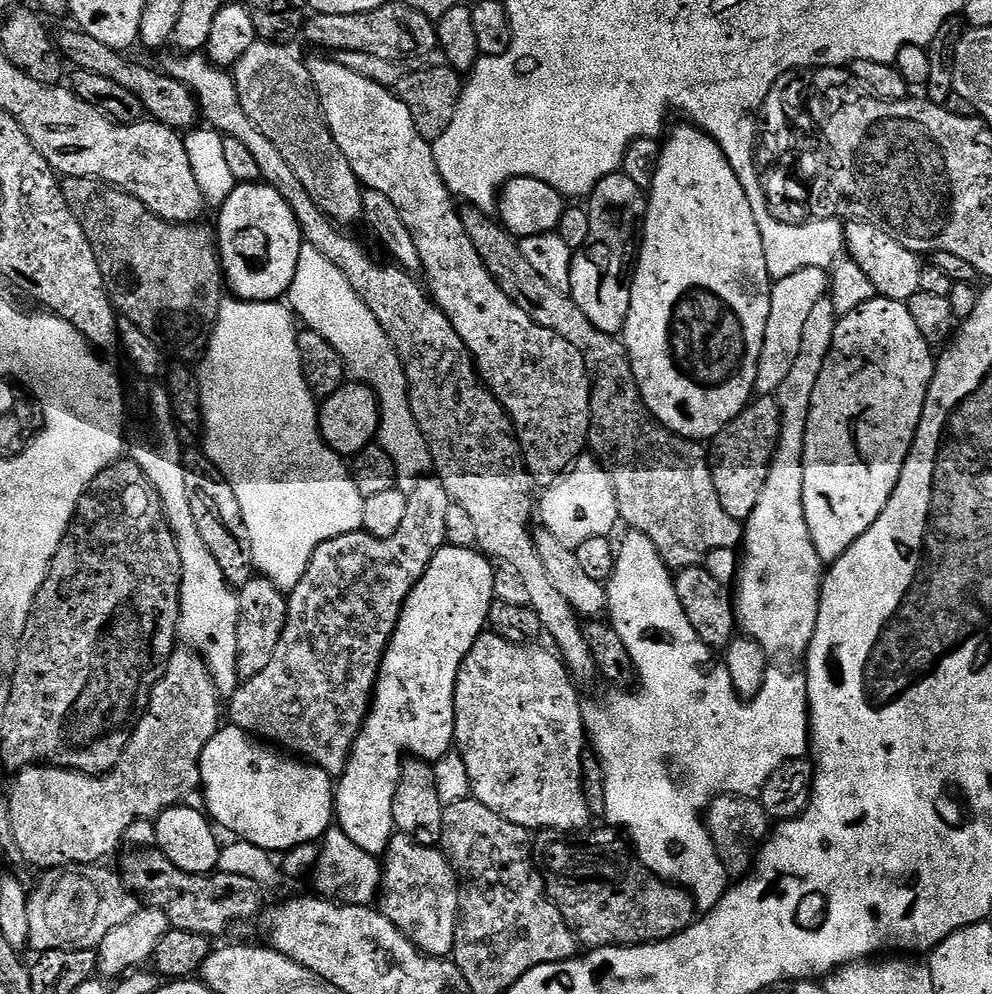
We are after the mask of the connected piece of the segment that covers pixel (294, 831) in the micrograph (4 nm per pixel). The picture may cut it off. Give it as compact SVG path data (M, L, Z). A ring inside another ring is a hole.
M224 726L214 734L214 738L210 738L210 742L206 742L206 750L202 750L200 759L203 807L207 815L221 829L224 827L226 831L233 832L232 836L237 841L252 843L271 854L283 854L303 844L316 844L334 824L333 777L314 764L279 754L284 755L265 746L240 728Z

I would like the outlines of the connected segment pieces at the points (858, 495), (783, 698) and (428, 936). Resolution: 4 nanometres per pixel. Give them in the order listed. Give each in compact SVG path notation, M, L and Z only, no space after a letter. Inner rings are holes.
M877 295L876 299L858 306L858 310L850 310L850 314L839 317L834 330L834 342L830 354L826 358L826 366L822 366L822 374L818 374L818 382L814 386L814 398L810 398L810 414L806 422L806 442L804 443L804 469L802 470L802 510L806 514L806 526L810 526L810 538L814 542L814 550L818 550L818 558L825 565L831 566L835 560L842 558L870 526L882 514L886 502L890 502L890 494L894 494L894 486L898 486L898 478L902 474L902 466L908 457L908 451L916 437L916 431L922 418L922 410L926 406L928 391L936 373L937 357L932 356L933 345L922 338L922 333L910 318L907 303L902 300L887 300L885 296Z
M628 530L625 533L624 541L618 544L616 569L606 581L607 615L618 638L626 642L630 658L634 658L642 687L639 690L610 691L608 708L600 704L587 705L584 708L584 731L606 774L604 816L607 823L626 833L638 859L652 873L688 889L697 909L706 913L728 891L730 873L718 858L702 813L718 796L759 797L766 778L770 778L774 770L786 762L803 760L809 755L808 678L803 671L783 672L772 666L760 693L751 702L741 700L717 653L694 634L694 626L690 626L690 618L686 618L682 610L673 573L664 565L663 558L656 555L654 542L641 532ZM668 760L685 768L681 784L668 769Z
M393 835L388 851L382 857L382 879L378 893L378 908L410 942L427 956L451 957L456 945L456 922L460 918L460 882L448 857L439 847L419 844L413 836Z

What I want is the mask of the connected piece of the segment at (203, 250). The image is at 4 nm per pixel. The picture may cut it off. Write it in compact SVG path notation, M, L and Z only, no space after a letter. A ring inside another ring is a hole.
M70 176L63 181L64 197L70 206L70 210L78 218L78 222L82 226L82 230L86 230L88 241L92 243L94 254L98 258L98 266L102 270L102 278L108 287L108 293L112 296L112 302L116 306L116 311L121 317L130 322L134 322L134 326L142 329L148 337L154 342L158 342L161 348L172 352L176 356L181 356L181 361L192 362L188 360L199 361L204 353L208 351L208 343L212 340L212 335L216 329L216 323L220 317L220 307L226 299L226 281L224 279L224 264L220 260L220 246L218 236L215 231L212 232L204 225L204 222L193 222L190 224L171 224L169 220L164 220L158 214L154 214L142 202L138 202L138 198L134 198L129 192L124 192L121 188L116 188L112 184L108 184L105 180L91 180L85 176Z

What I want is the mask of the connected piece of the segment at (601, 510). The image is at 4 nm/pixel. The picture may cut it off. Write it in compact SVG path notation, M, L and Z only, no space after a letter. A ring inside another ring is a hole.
M595 455L577 456L571 471L545 488L548 489L544 497L538 500L538 520L547 532L562 542L562 546L577 548L590 538L611 537L616 524L621 523L614 482Z

